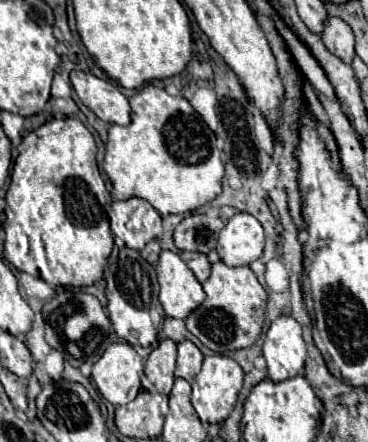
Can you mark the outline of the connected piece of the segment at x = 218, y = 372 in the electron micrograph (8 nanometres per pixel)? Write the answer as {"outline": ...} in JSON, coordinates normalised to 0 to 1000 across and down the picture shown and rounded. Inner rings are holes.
{"outline":[[[611,803],[557,808],[552,830],[535,844],[535,853],[524,857],[519,876],[524,876],[519,912],[524,912],[541,948],[552,957],[606,957],[622,943],[622,934],[633,930],[644,894],[660,876],[660,835],[649,830],[644,817],[633,817],[628,808],[611,808]]]}

